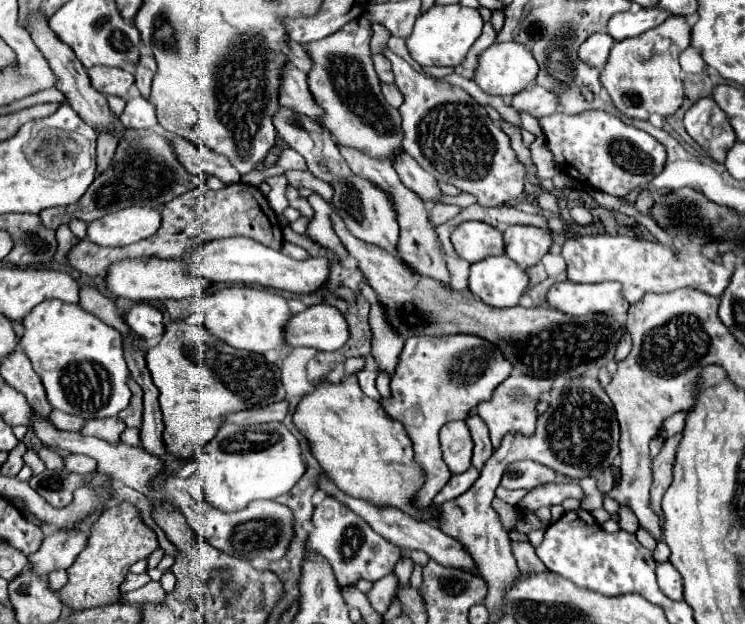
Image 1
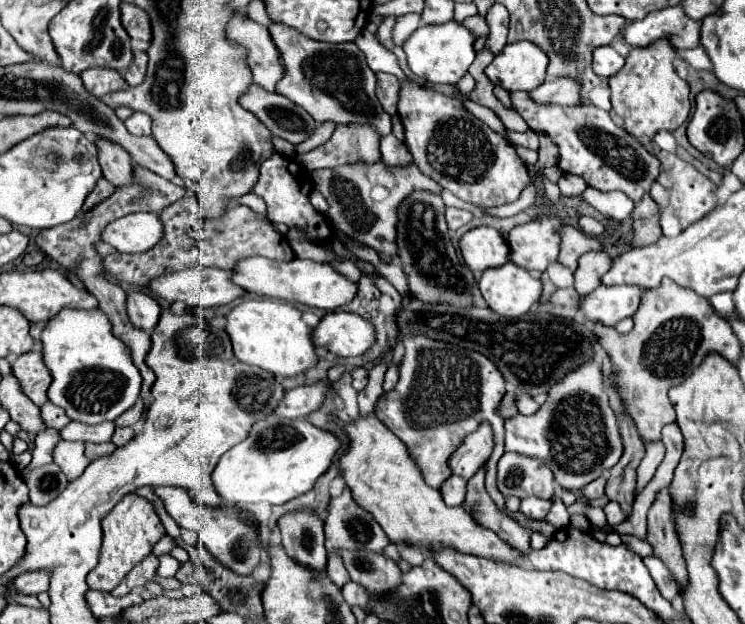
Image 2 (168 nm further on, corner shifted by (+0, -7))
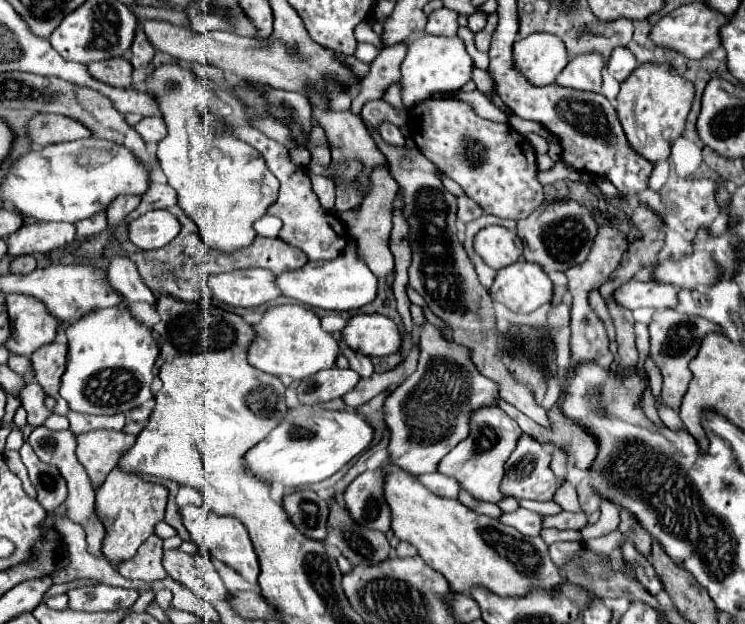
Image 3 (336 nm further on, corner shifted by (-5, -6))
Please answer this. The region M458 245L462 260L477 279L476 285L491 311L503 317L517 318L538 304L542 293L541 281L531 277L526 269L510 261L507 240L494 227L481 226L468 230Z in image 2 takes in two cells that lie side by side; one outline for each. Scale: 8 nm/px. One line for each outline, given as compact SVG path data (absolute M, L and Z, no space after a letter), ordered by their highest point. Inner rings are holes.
M481 226L466 231L459 241L462 260L478 279L489 267L510 261L510 249L504 235L494 227Z
M512 261L483 270L476 282L487 308L507 318L520 317L533 309L541 297L541 284Z

